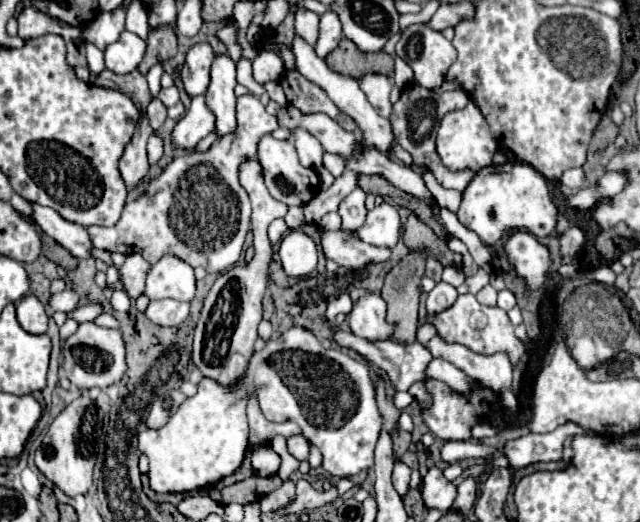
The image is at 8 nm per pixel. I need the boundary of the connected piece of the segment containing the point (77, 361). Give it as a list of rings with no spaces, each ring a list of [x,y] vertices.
[[[82,322],[78,330],[66,338],[64,342],[64,372],[66,378],[78,388],[102,388],[106,390],[110,384],[116,384],[126,374],[126,344],[122,332],[116,328],[104,328],[96,322]]]

